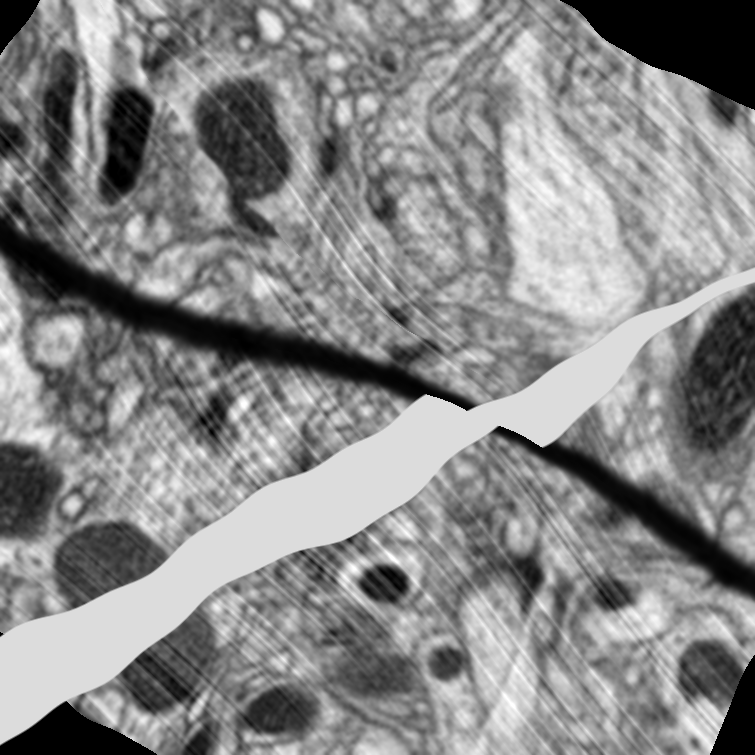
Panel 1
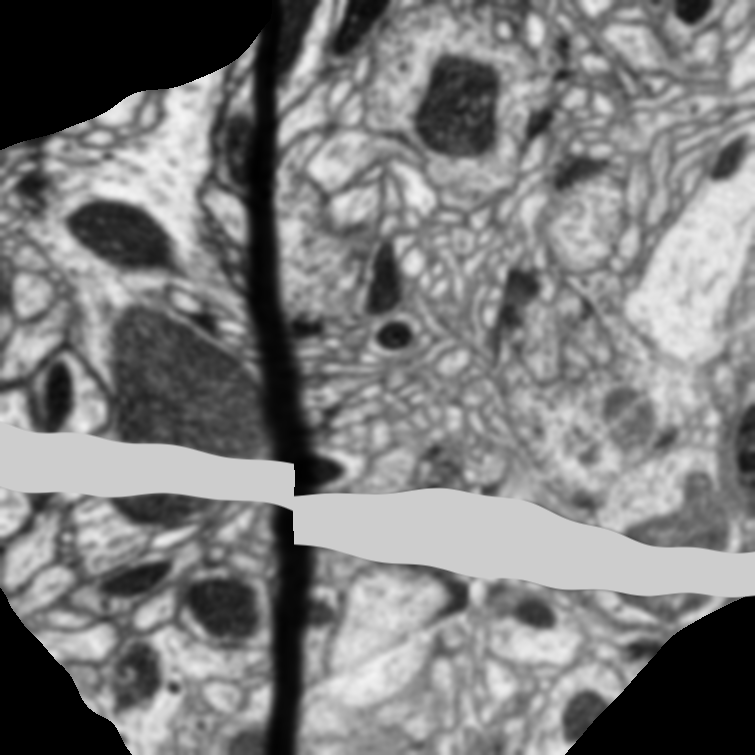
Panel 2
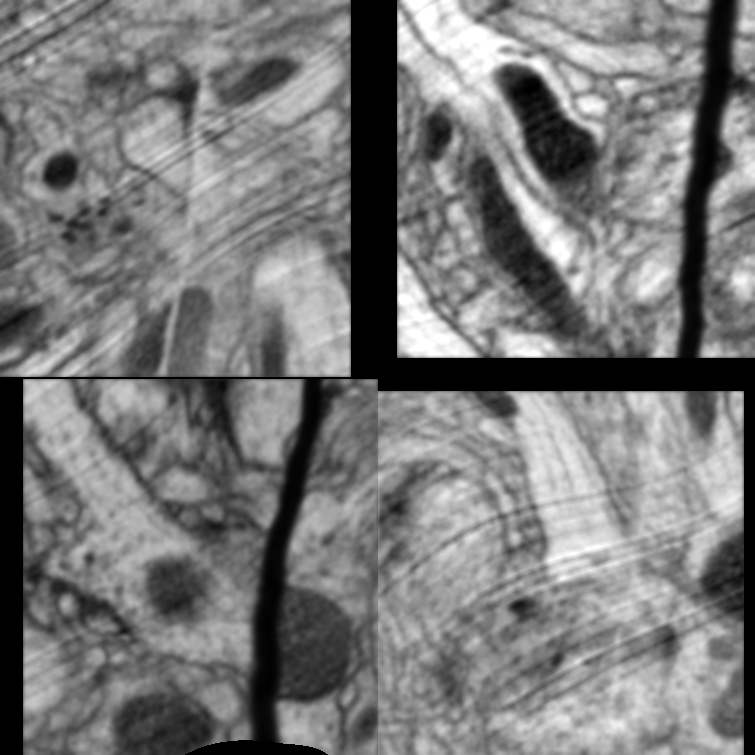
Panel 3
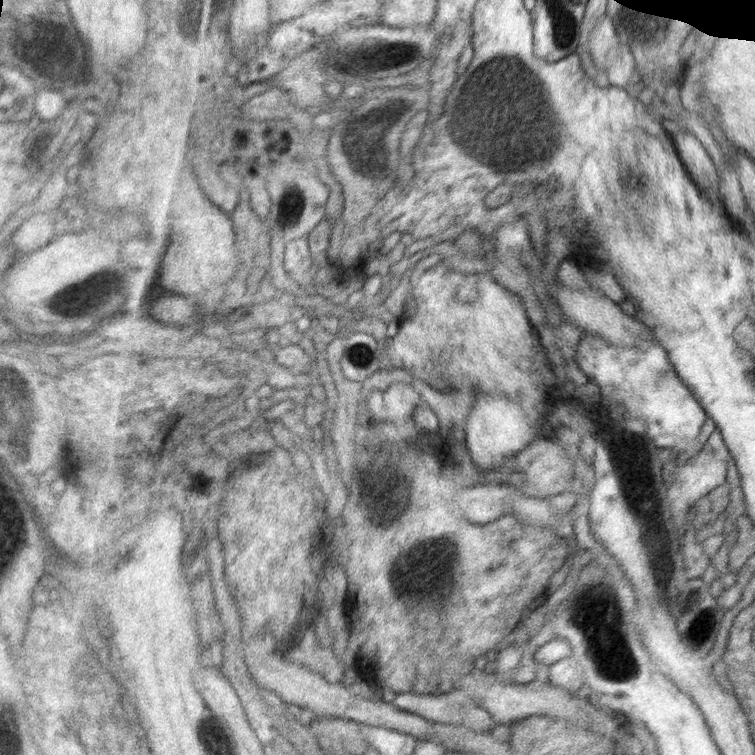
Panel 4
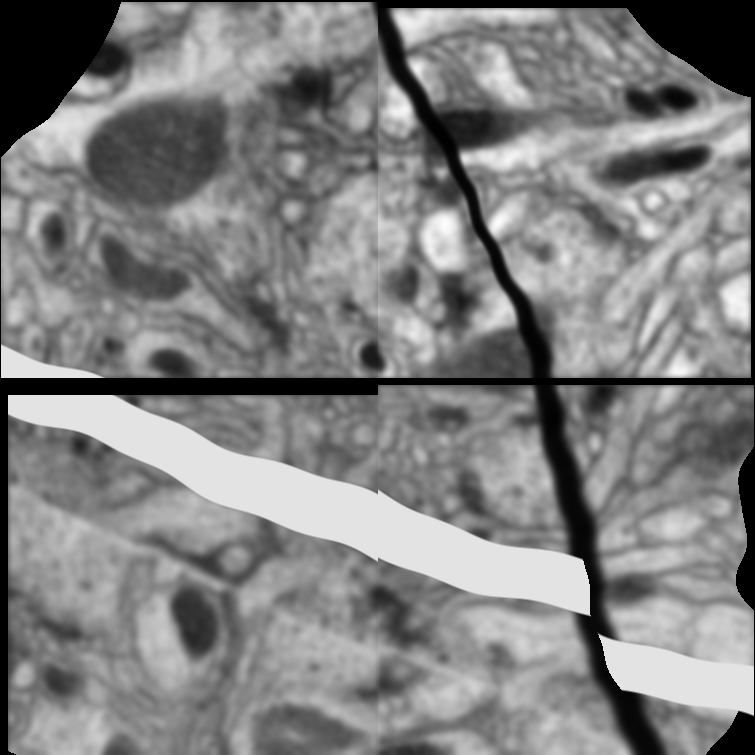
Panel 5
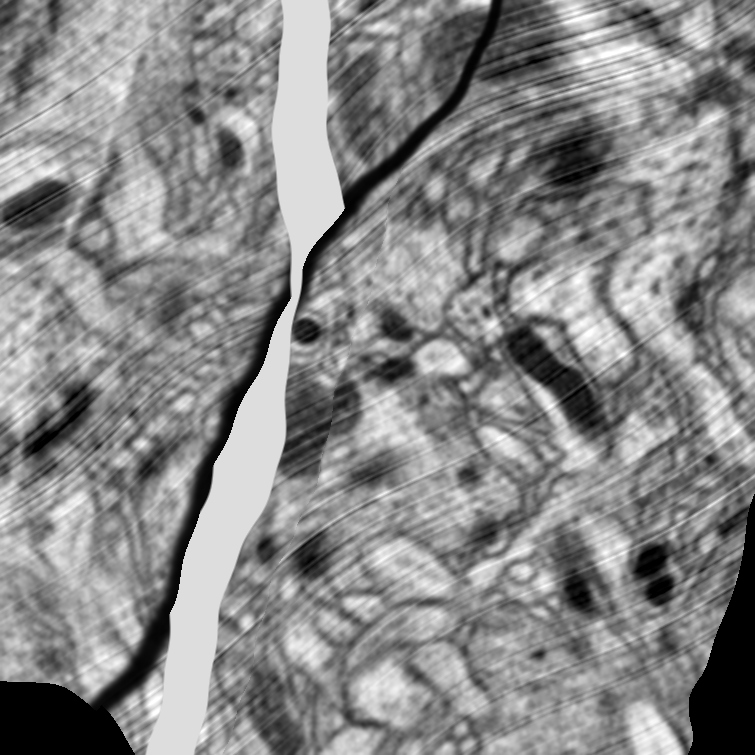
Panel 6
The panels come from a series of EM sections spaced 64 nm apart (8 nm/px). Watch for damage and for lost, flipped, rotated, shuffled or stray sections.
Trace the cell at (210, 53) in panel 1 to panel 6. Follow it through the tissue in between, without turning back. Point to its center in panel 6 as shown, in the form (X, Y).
(423, 474)

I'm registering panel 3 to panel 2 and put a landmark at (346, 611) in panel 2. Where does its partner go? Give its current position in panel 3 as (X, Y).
(145, 169)

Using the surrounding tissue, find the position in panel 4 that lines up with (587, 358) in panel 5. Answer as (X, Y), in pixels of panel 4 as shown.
(394, 642)

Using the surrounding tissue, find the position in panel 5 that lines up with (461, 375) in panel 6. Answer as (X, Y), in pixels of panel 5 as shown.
(459, 219)

